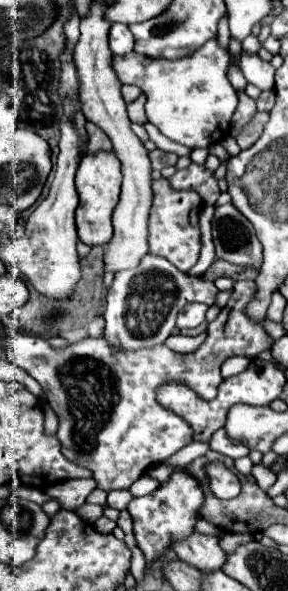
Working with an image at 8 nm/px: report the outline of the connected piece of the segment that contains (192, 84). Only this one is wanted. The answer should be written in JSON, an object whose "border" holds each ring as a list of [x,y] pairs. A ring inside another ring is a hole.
{"border":[[[217,39],[207,41],[197,51],[181,59],[147,57],[135,51],[127,55],[113,55],[113,71],[123,85],[137,85],[147,97],[145,113],[165,137],[189,149],[211,147],[219,143],[229,131],[231,115],[237,105],[237,95],[229,83],[227,71],[231,55]]]}

